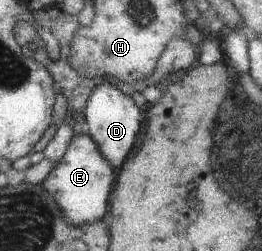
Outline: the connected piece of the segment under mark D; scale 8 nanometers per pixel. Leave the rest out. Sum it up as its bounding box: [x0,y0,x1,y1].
[83,80,143,169]

